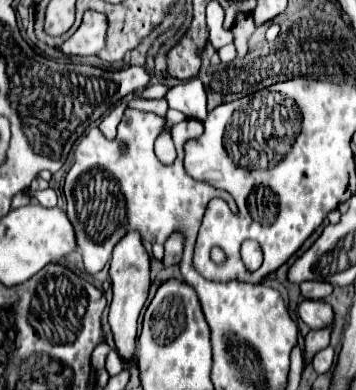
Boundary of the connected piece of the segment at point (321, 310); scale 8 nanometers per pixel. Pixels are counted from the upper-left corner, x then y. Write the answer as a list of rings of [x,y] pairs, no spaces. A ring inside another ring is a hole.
[[[305,299],[299,303],[297,313],[299,313],[301,321],[307,323],[311,329],[321,329],[321,327],[333,323],[333,309],[325,301]]]

